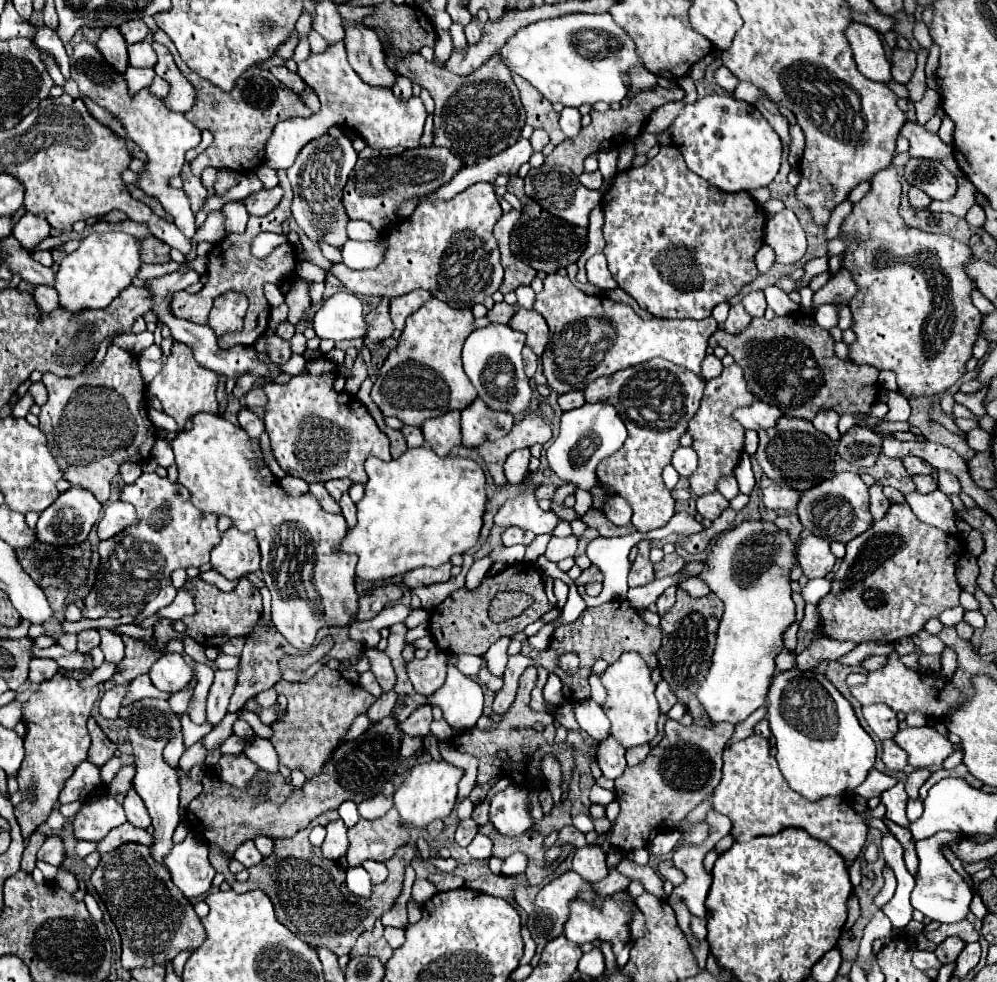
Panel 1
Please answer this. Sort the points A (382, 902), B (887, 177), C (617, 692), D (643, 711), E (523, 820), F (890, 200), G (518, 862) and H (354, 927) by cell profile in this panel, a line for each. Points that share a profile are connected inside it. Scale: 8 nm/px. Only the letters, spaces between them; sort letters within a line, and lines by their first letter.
A H
B F
C D
E
G

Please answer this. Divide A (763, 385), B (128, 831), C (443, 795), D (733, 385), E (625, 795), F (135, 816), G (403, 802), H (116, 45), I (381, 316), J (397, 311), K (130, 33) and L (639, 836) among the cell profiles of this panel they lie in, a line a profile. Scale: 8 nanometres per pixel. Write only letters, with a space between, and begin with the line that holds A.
A
B
C G
D
E L
F
H
I
J
K

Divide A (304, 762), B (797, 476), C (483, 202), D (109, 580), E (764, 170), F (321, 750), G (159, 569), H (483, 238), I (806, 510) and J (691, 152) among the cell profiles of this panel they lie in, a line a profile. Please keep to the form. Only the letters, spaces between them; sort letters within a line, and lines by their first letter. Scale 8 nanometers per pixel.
A F
B
C H
D G
E J
I

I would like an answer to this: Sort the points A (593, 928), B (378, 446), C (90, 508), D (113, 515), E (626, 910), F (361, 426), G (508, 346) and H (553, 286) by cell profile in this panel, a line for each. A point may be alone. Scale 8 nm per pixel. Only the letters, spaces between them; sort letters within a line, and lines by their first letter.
A E
B F
C
D
G
H

